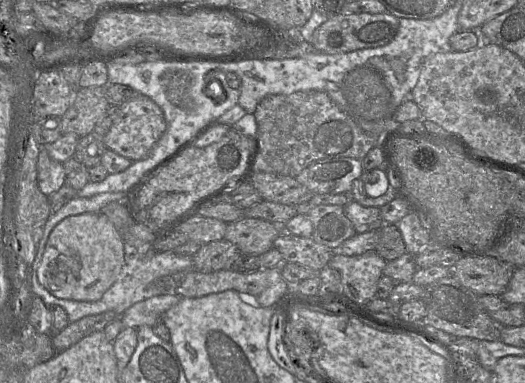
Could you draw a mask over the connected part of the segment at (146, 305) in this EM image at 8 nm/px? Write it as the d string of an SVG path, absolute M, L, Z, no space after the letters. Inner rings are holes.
M162 294L135 303L120 316L123 328L154 327L162 320L162 315L180 298L182 297L176 294Z

